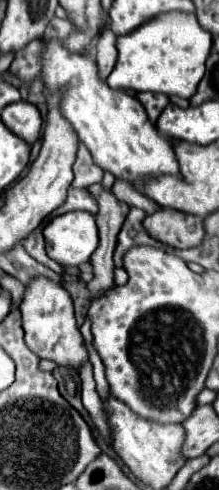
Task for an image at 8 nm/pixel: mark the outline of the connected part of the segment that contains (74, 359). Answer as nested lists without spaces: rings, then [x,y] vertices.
[[[35,278],[25,290],[19,310],[23,314],[25,344],[39,358],[53,360],[57,366],[65,368],[81,368],[89,362],[89,352],[73,316],[71,296],[61,284],[55,284],[49,278]]]

